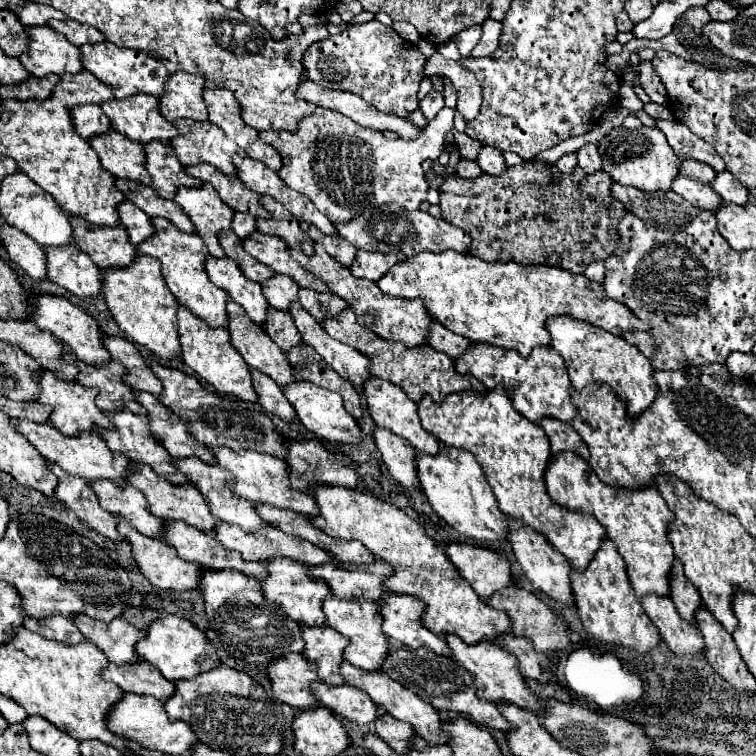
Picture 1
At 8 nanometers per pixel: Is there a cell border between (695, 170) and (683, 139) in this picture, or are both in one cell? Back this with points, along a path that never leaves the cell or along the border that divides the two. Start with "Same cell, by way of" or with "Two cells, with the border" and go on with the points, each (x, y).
Two cells, with the border (681, 159), (701, 161), (702, 163), (706, 163), (706, 165), (710, 165), (710, 167), (713, 167), (717, 172)

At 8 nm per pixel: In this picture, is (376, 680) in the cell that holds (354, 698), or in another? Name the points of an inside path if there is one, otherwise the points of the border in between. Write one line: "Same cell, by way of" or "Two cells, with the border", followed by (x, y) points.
Two cells, with the border (345, 684), (352, 685), (352, 687), (361, 689), (365, 694), (368, 694), (373, 704), (378, 709), (385, 710), (385, 713)

